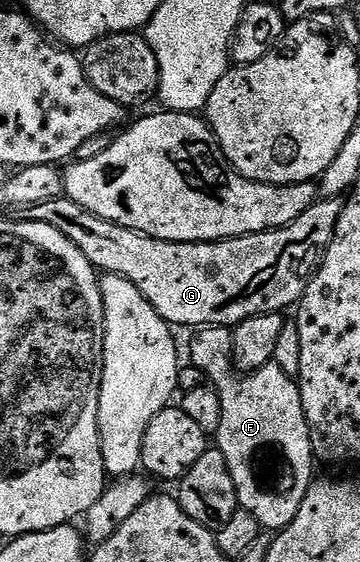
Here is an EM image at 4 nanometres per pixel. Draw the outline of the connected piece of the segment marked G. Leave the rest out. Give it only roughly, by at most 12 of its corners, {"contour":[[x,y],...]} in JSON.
{"contour":[[64,196],[24,207],[170,327],[300,303],[341,198],[283,228],[168,242]]}

